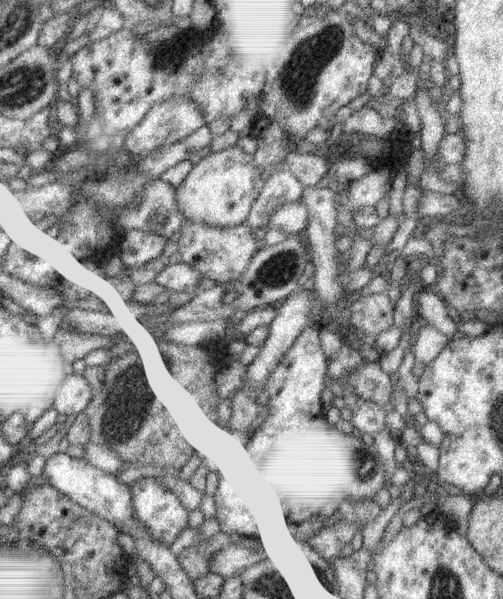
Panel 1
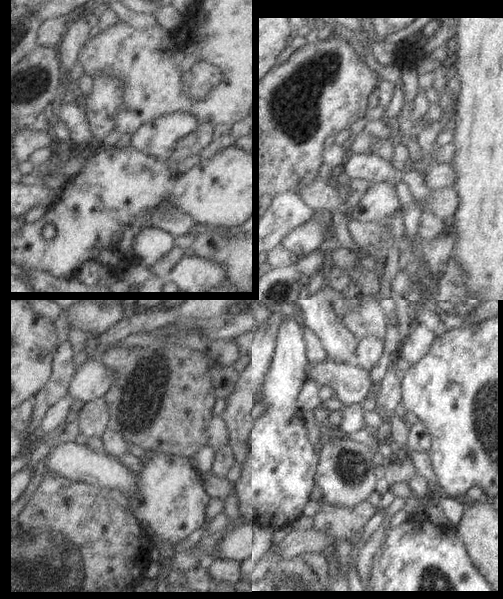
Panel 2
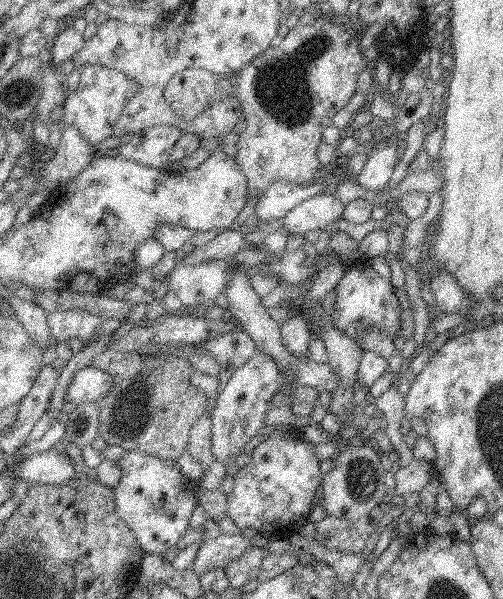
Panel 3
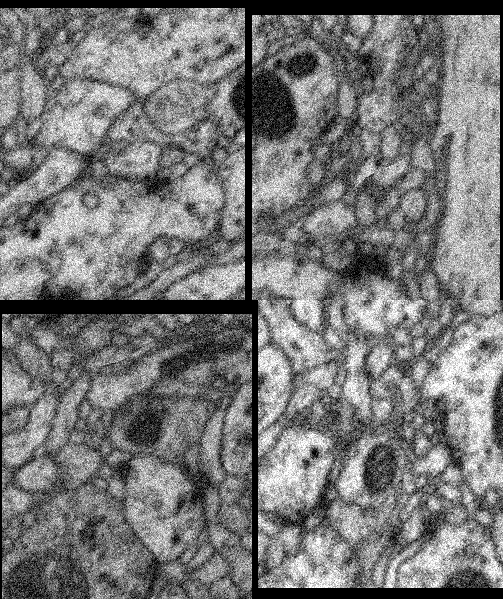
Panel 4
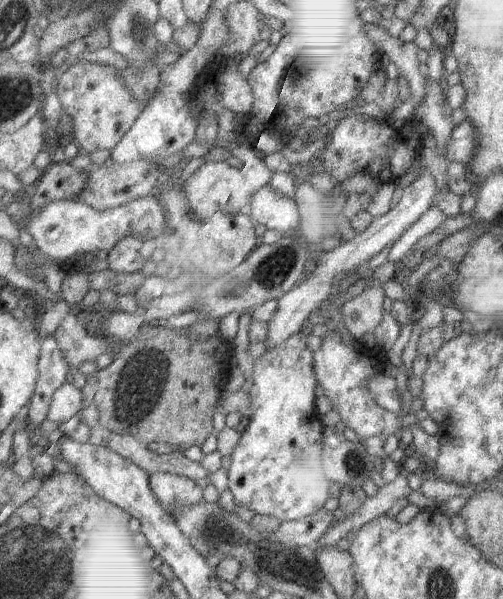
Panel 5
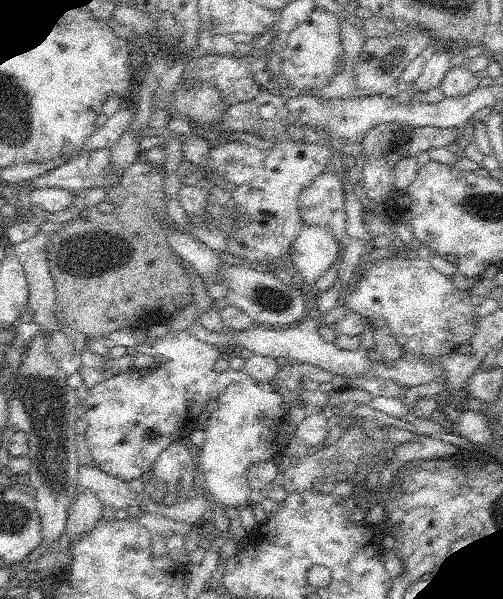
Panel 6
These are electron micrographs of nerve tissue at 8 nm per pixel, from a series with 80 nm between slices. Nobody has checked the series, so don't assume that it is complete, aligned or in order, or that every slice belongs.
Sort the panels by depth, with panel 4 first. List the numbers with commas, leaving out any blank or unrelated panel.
4, 3, 2, 1, 5, 6

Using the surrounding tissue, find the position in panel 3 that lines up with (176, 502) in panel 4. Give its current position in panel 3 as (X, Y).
(165, 493)

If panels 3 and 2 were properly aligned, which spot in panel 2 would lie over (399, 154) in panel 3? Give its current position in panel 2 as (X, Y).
(406, 172)

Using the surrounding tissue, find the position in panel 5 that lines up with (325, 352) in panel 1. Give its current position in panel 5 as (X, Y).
(318, 353)

